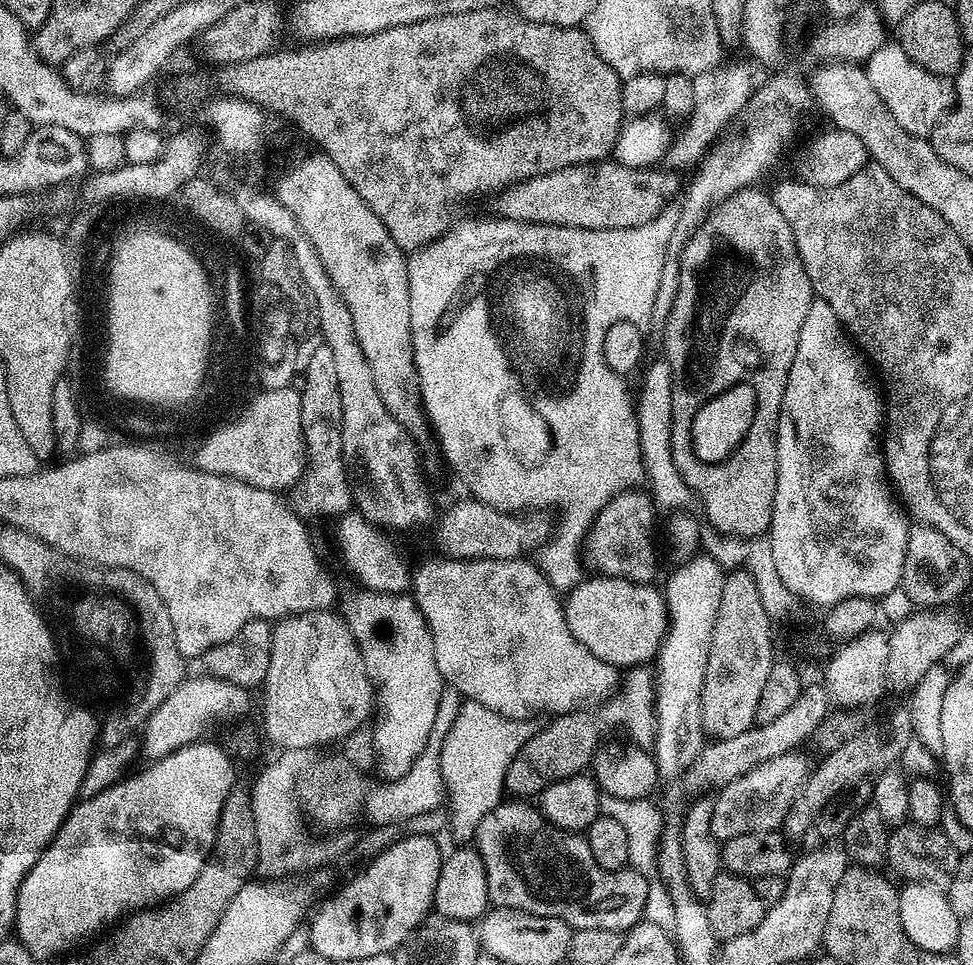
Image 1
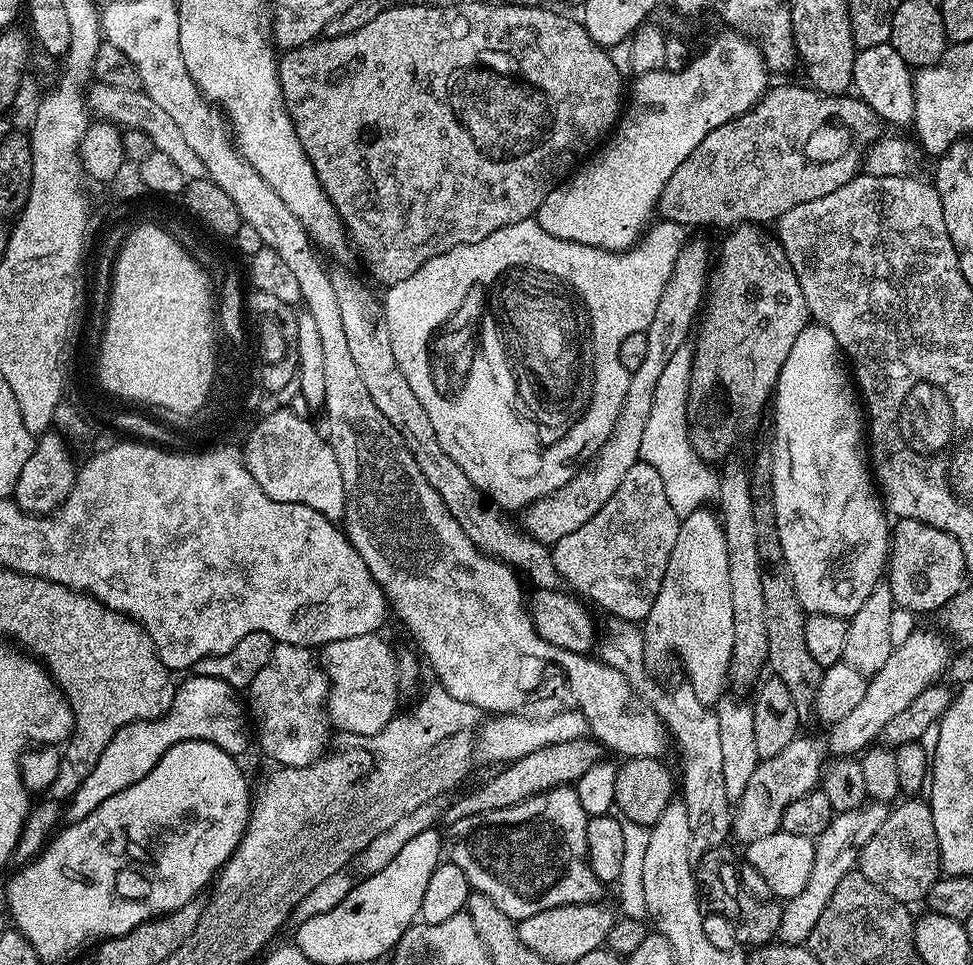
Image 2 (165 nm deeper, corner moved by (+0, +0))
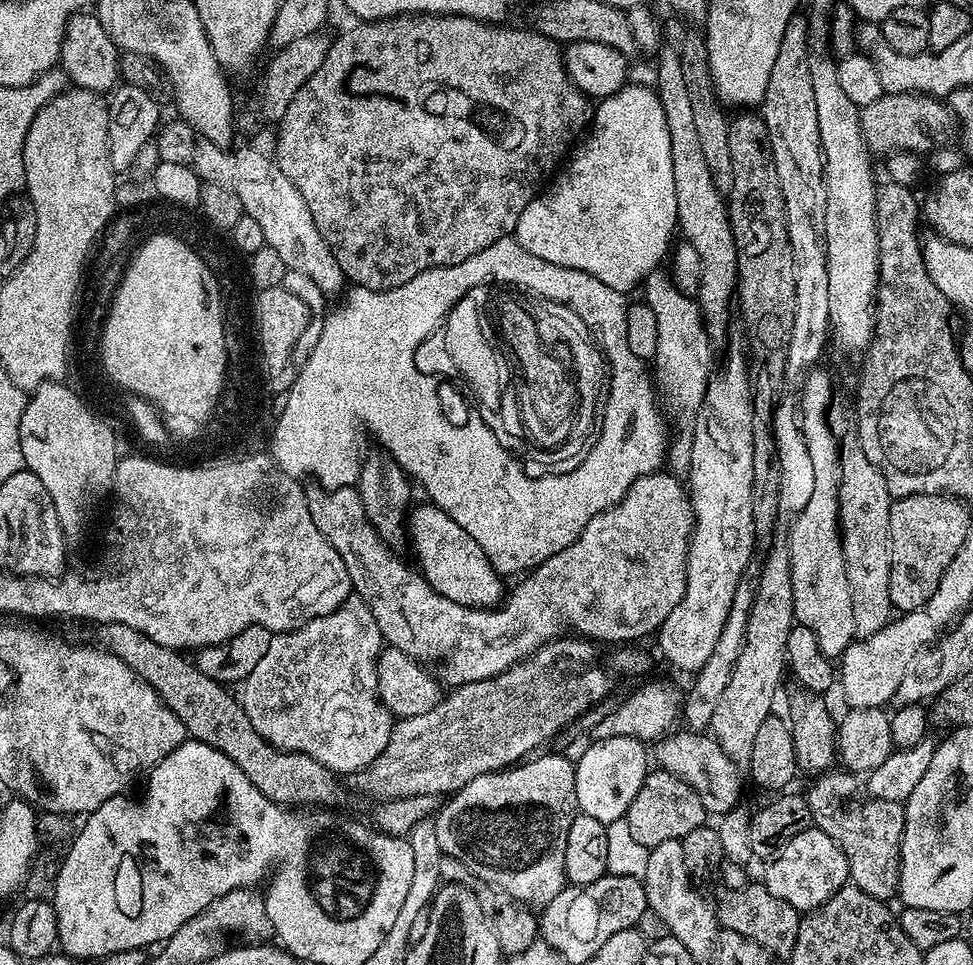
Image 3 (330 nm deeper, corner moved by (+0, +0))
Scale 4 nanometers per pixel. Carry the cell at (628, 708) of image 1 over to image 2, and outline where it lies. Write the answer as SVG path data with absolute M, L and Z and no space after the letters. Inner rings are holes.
M595 738L582 740L563 740L557 744L547 744L522 758L511 761L501 767L497 776L492 776L481 788L473 792L465 791L453 806L448 808L443 819L448 824L458 822L462 818L470 818L474 814L486 814L490 810L506 810L506 806L514 806L531 796L550 790L575 785L576 781L590 770L590 766L601 763L602 745Z

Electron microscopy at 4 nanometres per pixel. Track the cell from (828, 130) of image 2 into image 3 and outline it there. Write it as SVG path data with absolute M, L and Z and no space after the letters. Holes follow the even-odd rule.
M885 92L874 102L860 108L860 125L864 135L864 145L868 147L869 153L888 158L896 152L928 154L937 146L947 145L948 135L951 132L953 135L954 132L954 117L947 103L935 96L924 96L921 92Z

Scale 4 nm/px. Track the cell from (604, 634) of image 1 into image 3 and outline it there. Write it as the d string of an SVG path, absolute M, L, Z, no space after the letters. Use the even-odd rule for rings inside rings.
M431 502L423 503L420 505L417 503L410 512L410 544L416 547L417 561L415 560L415 563L418 565L420 575L428 581L428 585L438 595L442 598L450 598L450 602L458 602L458 606L467 608L497 607L506 596L505 581L500 573L494 570L494 566L490 566L482 546L478 546L478 542L474 542L474 538L470 538L470 534L466 534L466 530L462 530L462 526L458 526L458 522L454 522L454 518L450 518L450 514L446 514Z

